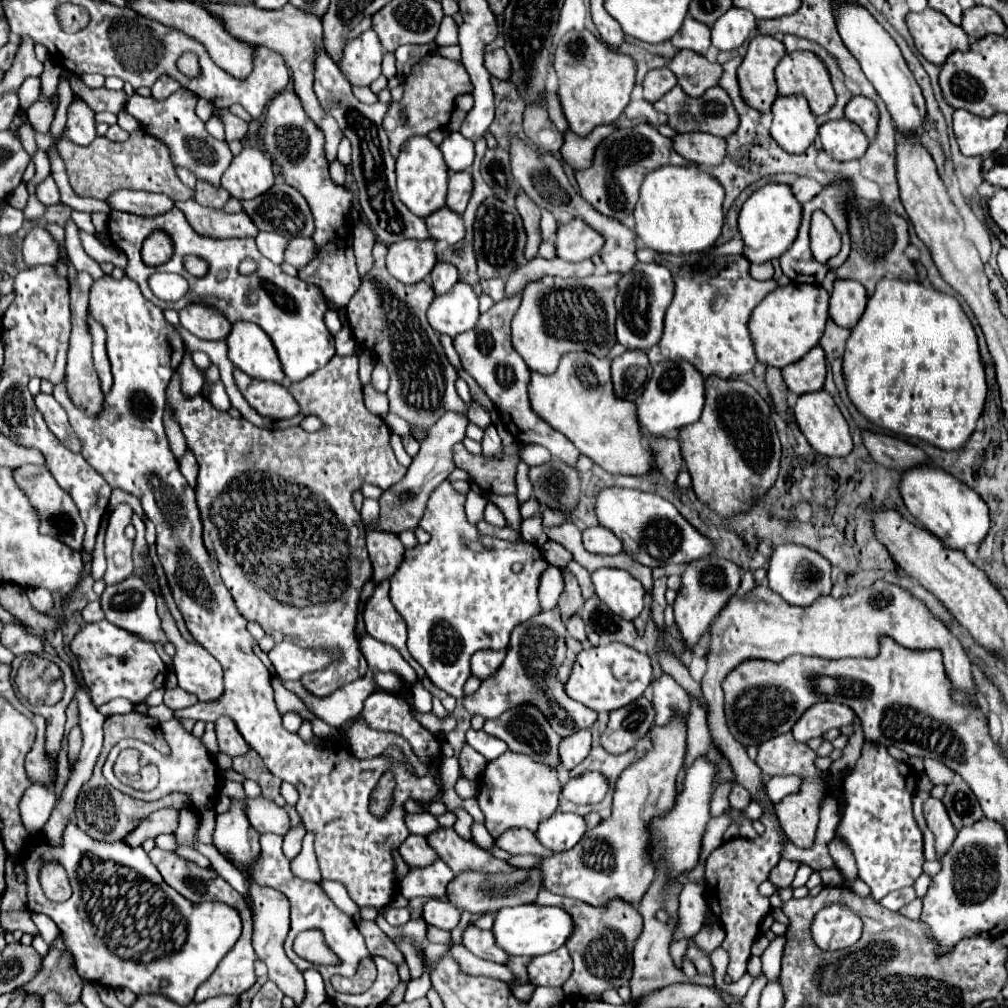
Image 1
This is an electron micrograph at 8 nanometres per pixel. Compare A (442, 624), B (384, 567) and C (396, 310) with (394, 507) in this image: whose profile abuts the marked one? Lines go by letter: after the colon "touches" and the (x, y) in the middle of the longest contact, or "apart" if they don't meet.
A: touches (428, 500)
B: touches (386, 531)
C: touches (444, 414)

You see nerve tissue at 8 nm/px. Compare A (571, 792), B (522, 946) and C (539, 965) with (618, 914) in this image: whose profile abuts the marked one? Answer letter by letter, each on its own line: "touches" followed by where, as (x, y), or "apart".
A: apart
B: touches (564, 910)
C: touches (571, 961)

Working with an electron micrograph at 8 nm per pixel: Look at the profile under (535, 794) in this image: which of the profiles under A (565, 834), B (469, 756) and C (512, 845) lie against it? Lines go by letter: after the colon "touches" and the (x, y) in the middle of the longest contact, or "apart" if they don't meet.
A: touches (544, 819)
B: touches (484, 771)
C: touches (514, 827)

